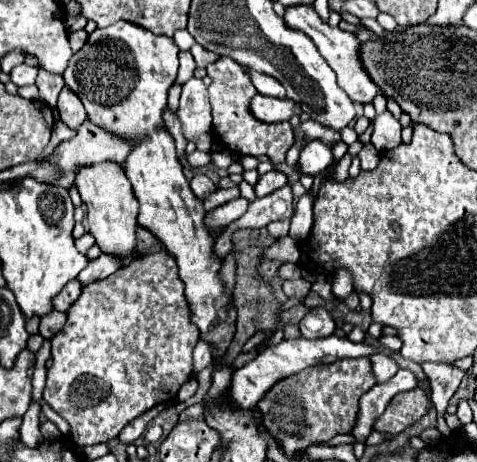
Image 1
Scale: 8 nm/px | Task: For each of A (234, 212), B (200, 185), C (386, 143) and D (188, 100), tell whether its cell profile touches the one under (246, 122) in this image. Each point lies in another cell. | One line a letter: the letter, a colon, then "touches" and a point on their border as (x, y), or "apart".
A: apart
B: apart
C: apart
D: touches (210, 113)

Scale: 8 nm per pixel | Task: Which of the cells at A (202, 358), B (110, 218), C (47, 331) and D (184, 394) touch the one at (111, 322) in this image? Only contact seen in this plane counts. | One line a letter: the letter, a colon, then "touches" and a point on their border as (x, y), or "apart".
A: touches (192, 356)
B: touches (131, 261)
C: touches (62, 328)
D: touches (180, 387)

